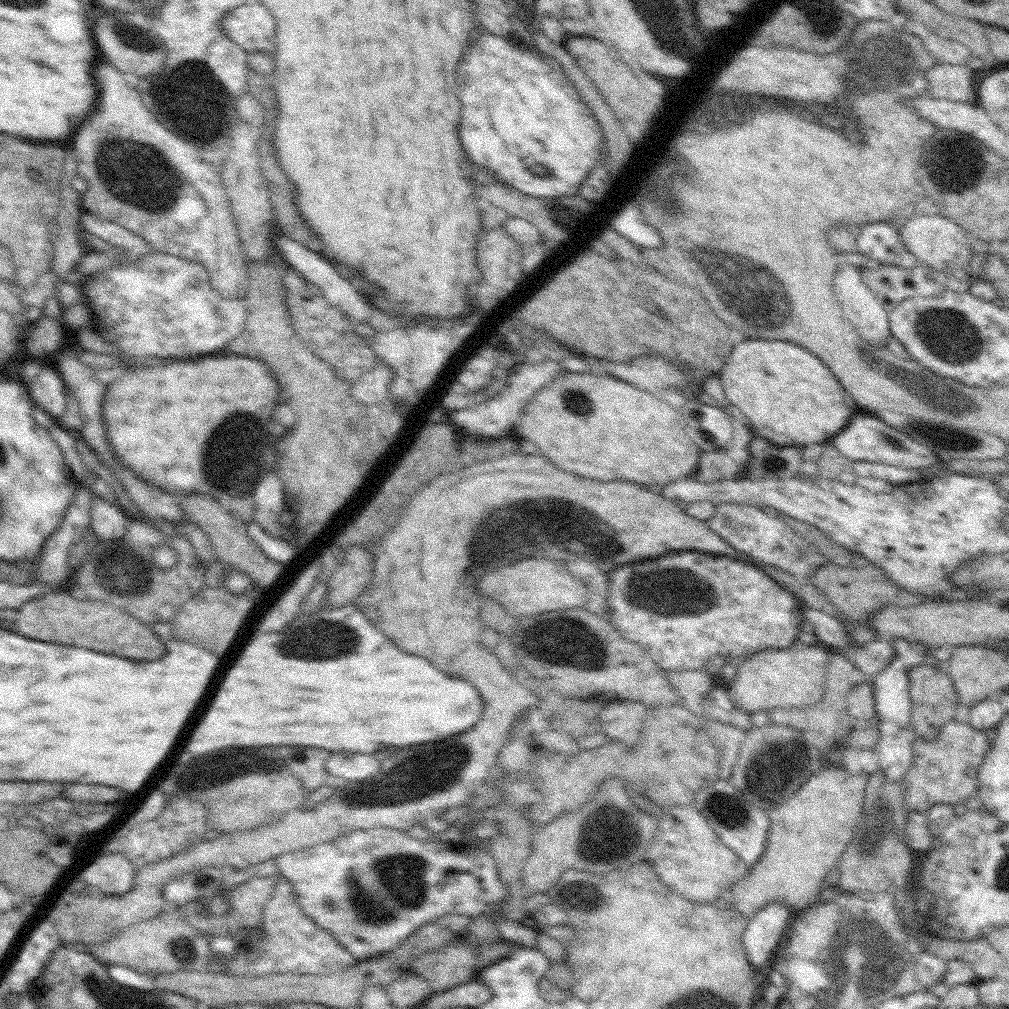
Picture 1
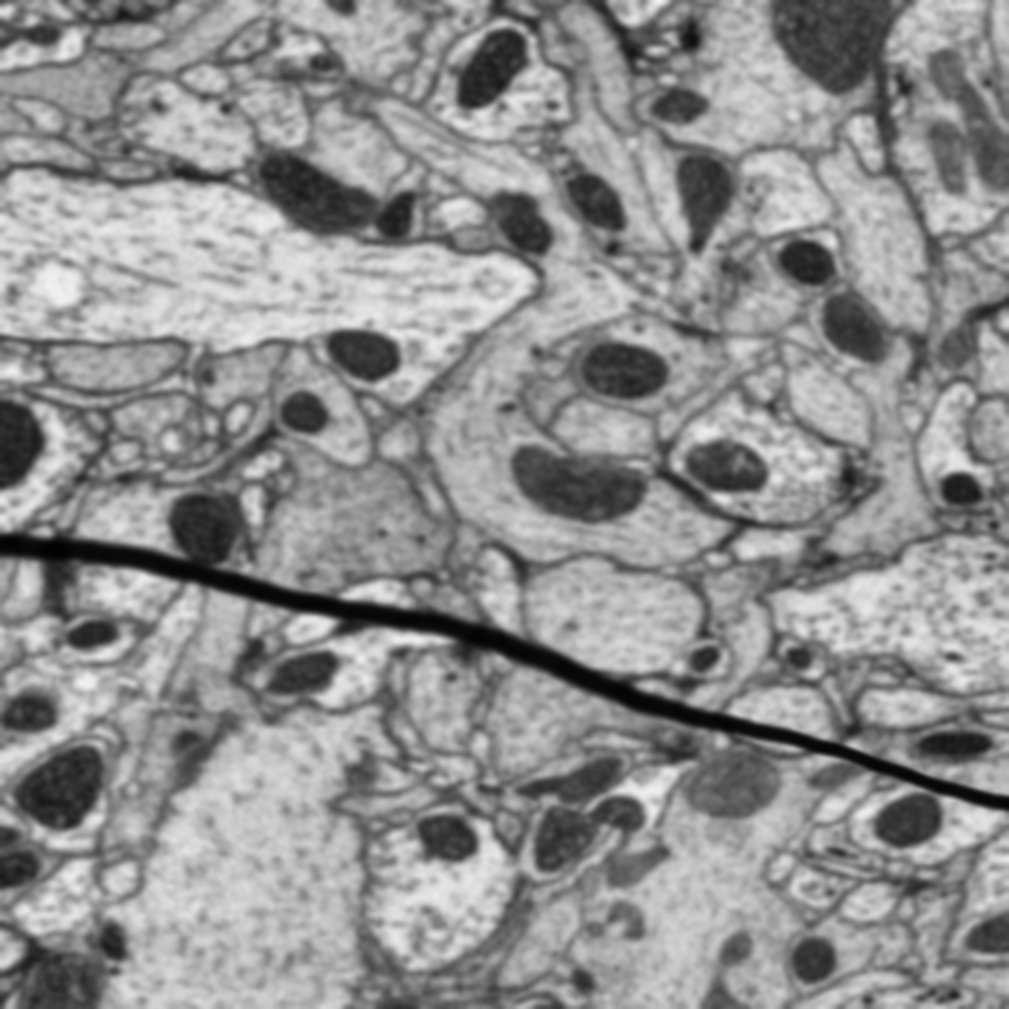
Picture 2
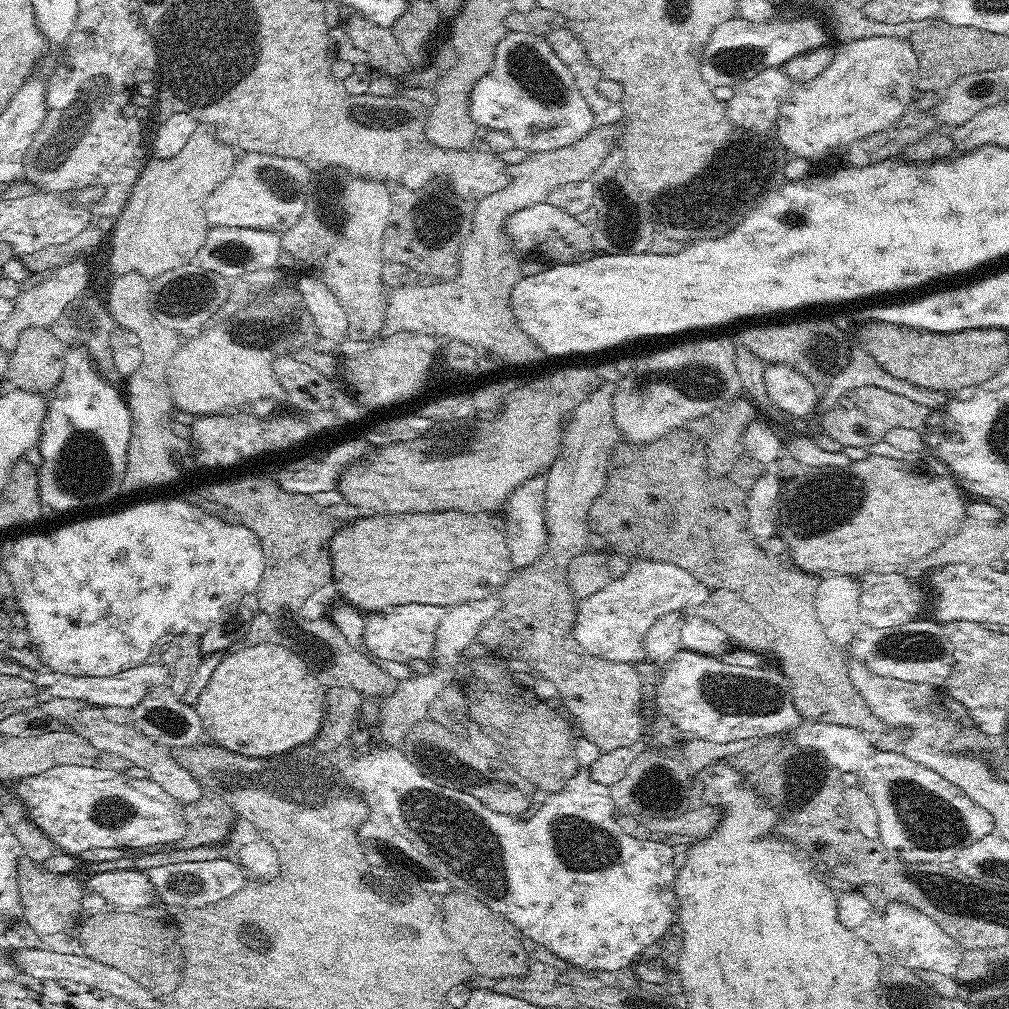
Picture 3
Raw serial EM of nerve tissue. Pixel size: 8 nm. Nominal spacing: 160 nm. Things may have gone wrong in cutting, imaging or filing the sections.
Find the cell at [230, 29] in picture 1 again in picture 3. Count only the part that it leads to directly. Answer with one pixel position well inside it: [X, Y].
[855, 909]

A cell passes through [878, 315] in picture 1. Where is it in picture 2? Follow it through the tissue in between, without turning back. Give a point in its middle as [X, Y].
[832, 807]

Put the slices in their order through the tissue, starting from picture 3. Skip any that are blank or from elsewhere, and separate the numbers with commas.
3, 2, 1

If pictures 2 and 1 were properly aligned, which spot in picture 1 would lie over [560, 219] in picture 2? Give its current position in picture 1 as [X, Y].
[462, 770]

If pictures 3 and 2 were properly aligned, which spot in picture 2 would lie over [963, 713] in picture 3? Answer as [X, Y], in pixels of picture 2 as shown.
[8, 690]

